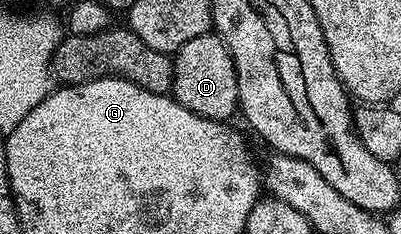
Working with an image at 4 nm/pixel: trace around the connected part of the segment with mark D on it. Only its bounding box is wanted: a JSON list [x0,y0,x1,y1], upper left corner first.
[173,34,239,121]

